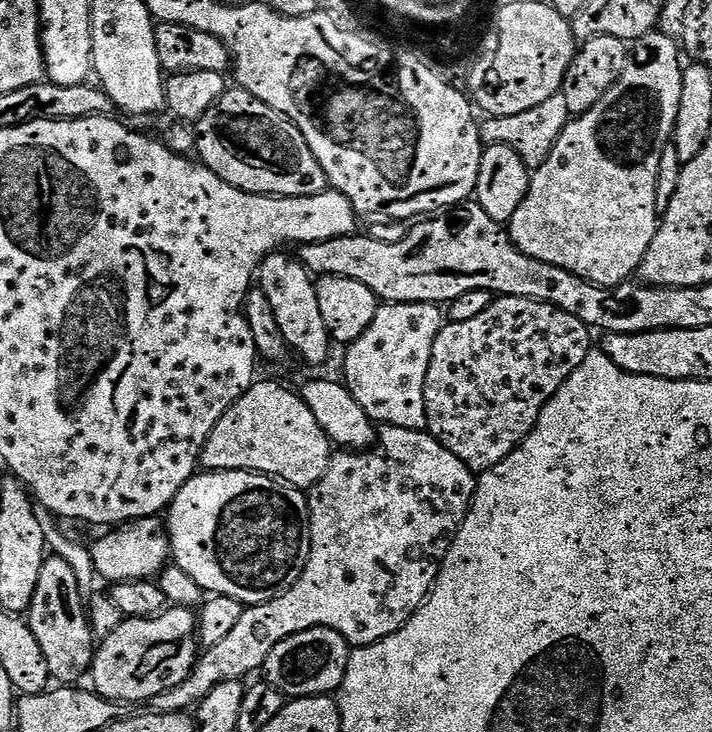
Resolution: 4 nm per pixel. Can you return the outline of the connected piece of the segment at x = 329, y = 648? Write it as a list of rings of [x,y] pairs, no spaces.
[[[329,628],[302,630],[302,634],[294,634],[286,638],[286,642],[278,642],[278,646],[270,650],[270,654],[264,659],[262,676],[286,698],[336,694],[339,693],[346,678],[352,650],[353,645],[349,644],[346,638],[342,638],[338,630]]]

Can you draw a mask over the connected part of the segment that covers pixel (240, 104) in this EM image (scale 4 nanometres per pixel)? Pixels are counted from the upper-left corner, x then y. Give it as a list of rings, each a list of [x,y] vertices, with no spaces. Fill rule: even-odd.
[[[232,86],[224,91],[222,98],[210,110],[206,110],[206,114],[202,114],[200,120],[195,121],[194,131],[197,135],[195,155],[198,157],[199,163],[203,164],[205,168],[208,168],[214,174],[218,174],[218,178],[222,178],[227,184],[234,186],[238,190],[252,192],[256,196],[313,196],[314,194],[322,194],[329,191],[328,178],[322,170],[318,158],[314,158],[314,150],[310,150],[310,146],[306,142],[302,130],[298,130],[296,123],[286,114],[282,114],[278,110],[271,108],[266,102],[254,98],[254,94],[250,94],[242,87]]]

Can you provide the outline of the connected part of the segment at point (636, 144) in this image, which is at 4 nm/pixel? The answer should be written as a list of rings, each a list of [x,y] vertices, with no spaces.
[[[657,30],[643,36],[633,47],[636,49],[633,52],[631,49],[624,67],[620,70],[620,76],[612,83],[610,90],[606,90],[606,94],[602,94],[602,98],[593,108],[578,117],[569,119],[568,125],[565,126],[550,154],[550,158],[546,158],[543,166],[531,173],[528,182],[528,197],[524,199],[522,206],[518,206],[518,210],[510,222],[511,238],[521,252],[526,253],[530,258],[546,262],[550,266],[570,270],[576,276],[582,277],[583,280],[588,280],[591,284],[600,284],[603,288],[615,288],[617,284],[633,279],[634,273],[644,260],[646,250],[650,250],[650,242],[658,227],[658,209],[656,206],[658,174],[662,166],[662,154],[669,148],[672,132],[676,129],[678,101],[682,98],[682,82],[685,73],[685,69],[680,68],[682,48],[673,37],[672,40],[663,30]]]

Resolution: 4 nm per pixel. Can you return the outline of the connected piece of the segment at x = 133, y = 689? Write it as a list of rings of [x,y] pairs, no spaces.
[[[169,607],[159,616],[147,616],[145,619],[129,617],[118,628],[114,629],[108,638],[99,645],[92,661],[90,679],[91,687],[97,696],[105,696],[107,700],[125,702],[124,700],[144,700],[150,702],[158,694],[178,686],[191,676],[196,667],[202,645],[197,639],[198,616],[191,608]]]

